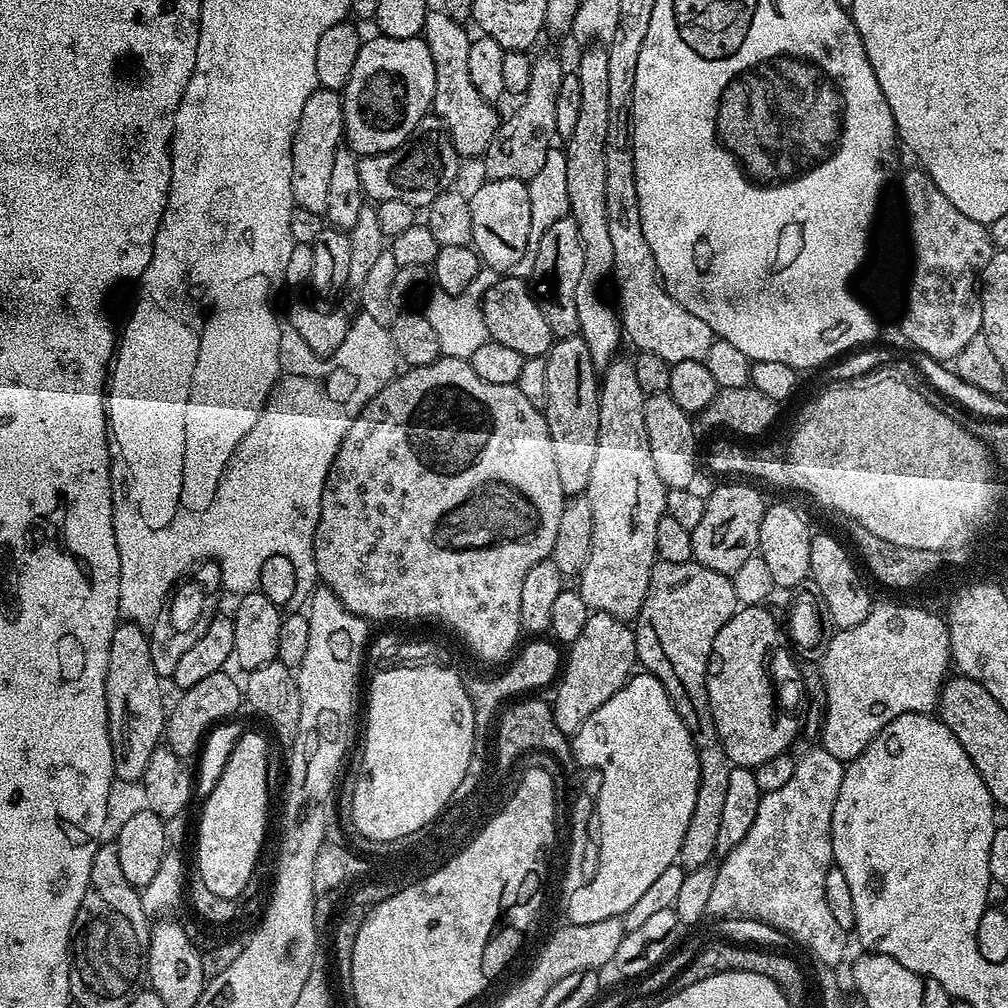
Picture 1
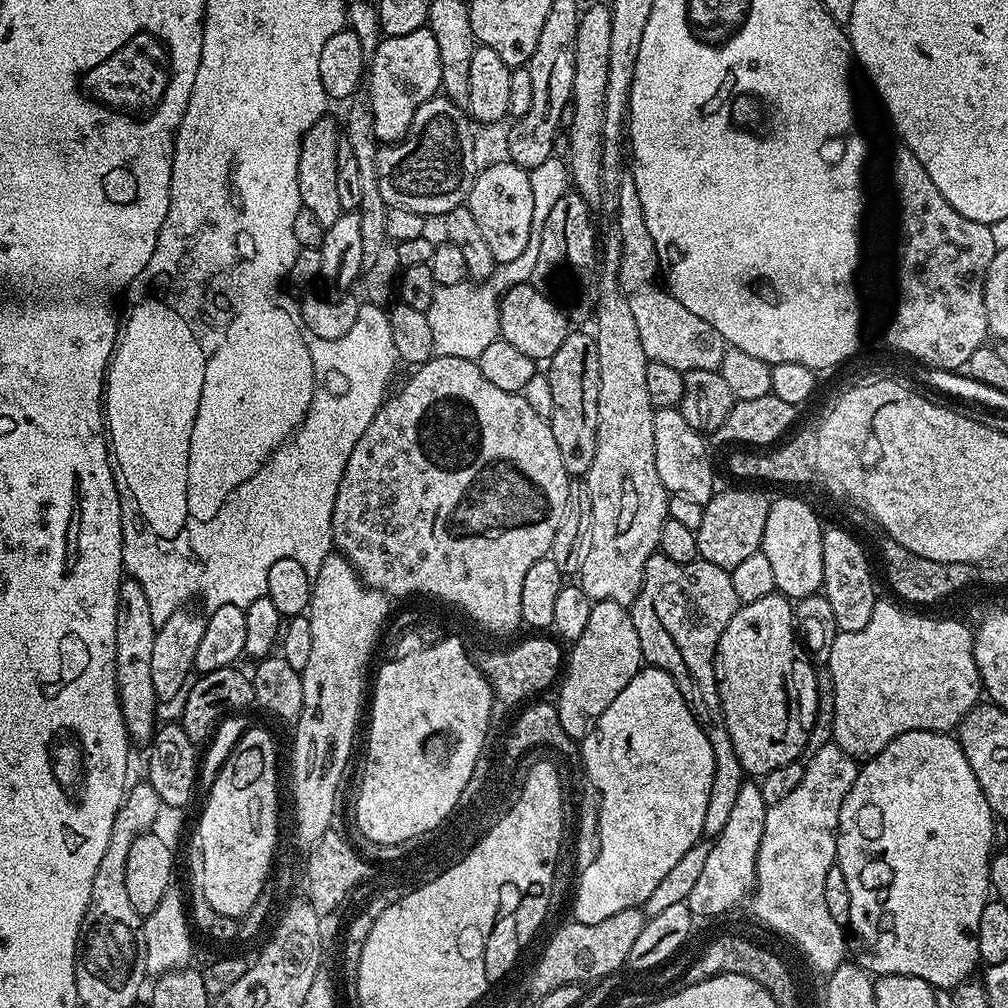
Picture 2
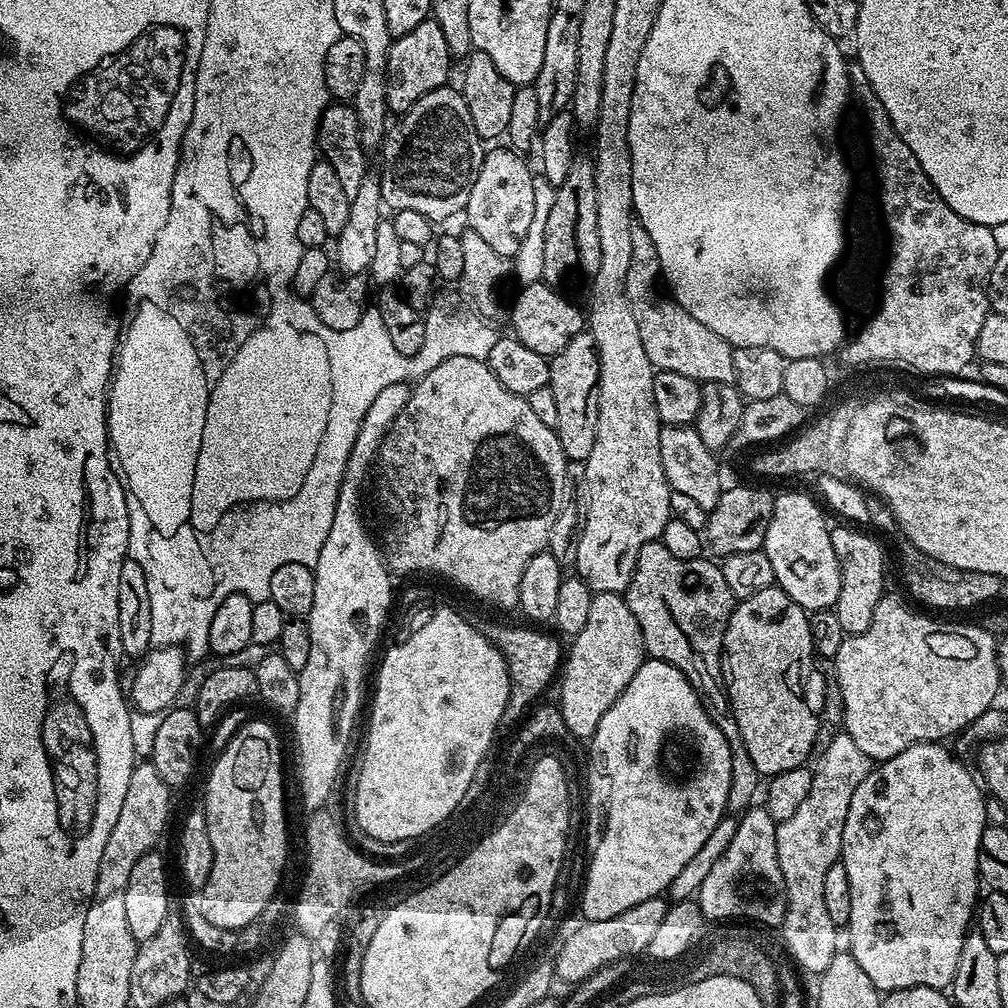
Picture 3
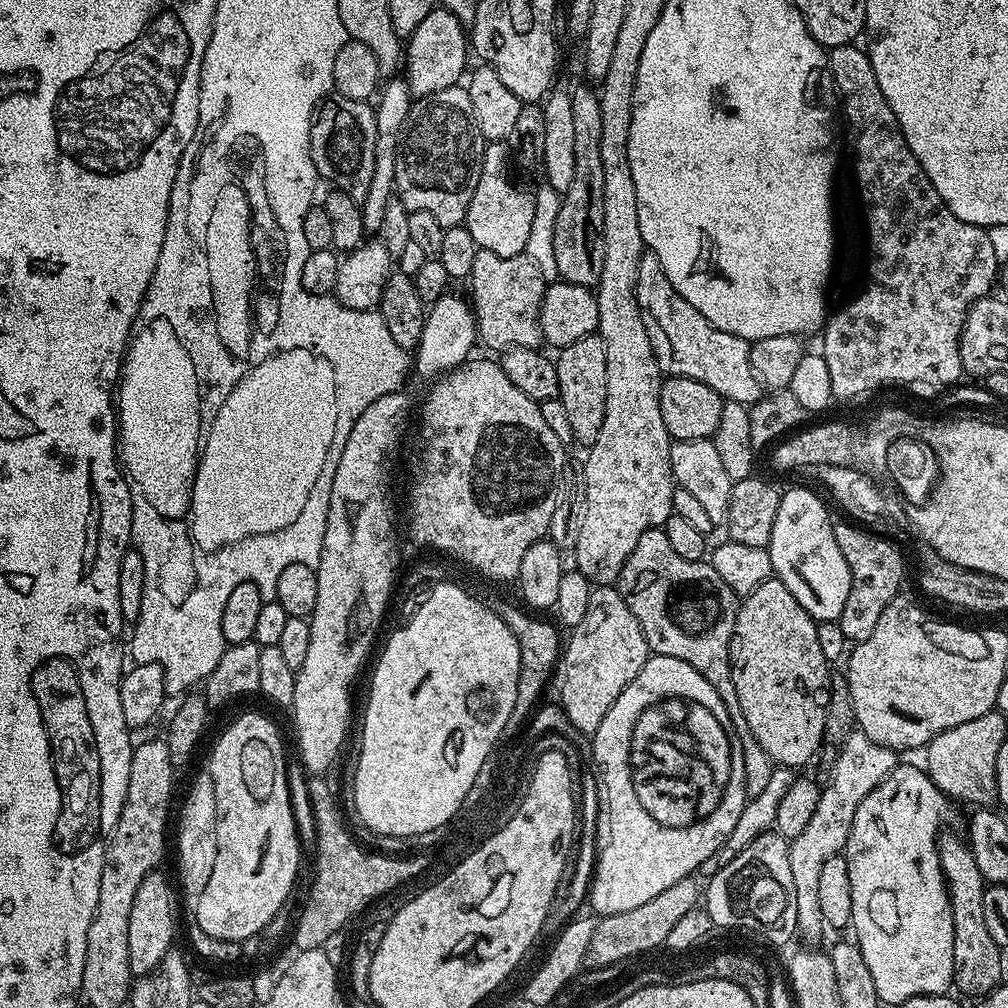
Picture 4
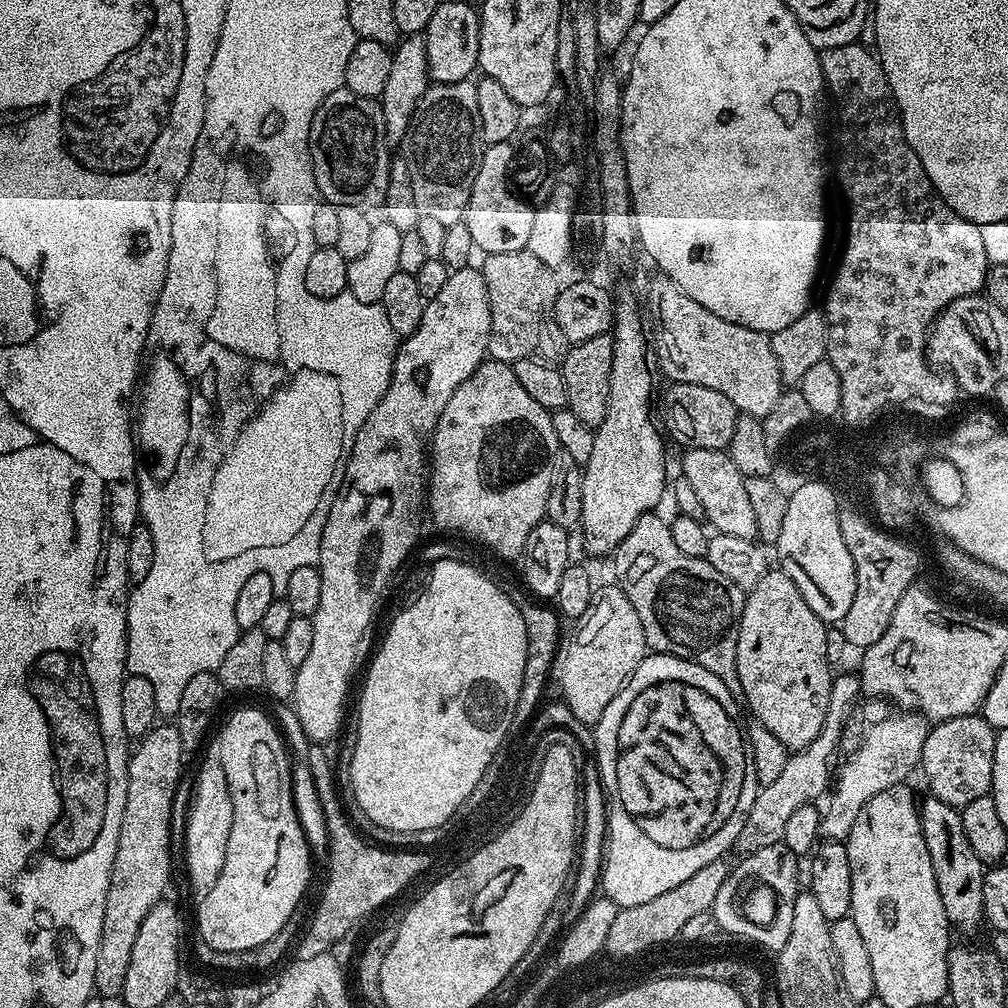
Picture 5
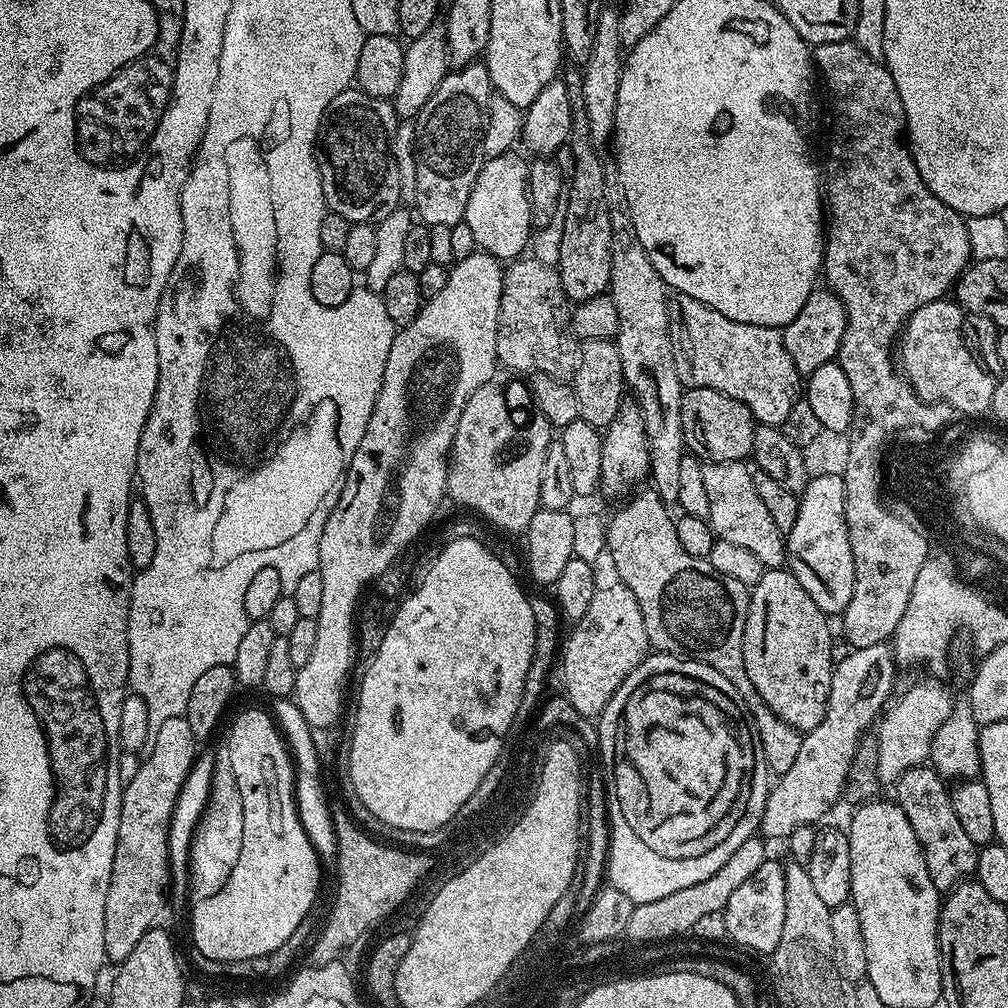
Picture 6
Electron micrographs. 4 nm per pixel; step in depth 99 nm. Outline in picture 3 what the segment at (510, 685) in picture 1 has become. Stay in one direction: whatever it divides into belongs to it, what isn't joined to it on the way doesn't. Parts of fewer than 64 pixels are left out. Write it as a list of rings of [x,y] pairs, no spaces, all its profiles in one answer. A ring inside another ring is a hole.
[[[488,622],[485,625],[481,625],[481,632],[488,640],[491,640],[493,644],[499,649],[499,651],[503,654],[504,660],[507,662],[508,668],[508,677],[511,680],[511,692],[510,698],[507,699],[506,710],[503,711],[503,718],[501,720],[501,725],[503,727],[508,728],[508,726],[512,725],[517,721],[519,723],[525,712],[529,709],[529,706],[550,684],[555,681],[557,674],[562,666],[562,659],[564,656],[564,650],[561,644],[552,636],[544,633],[538,632],[536,630],[532,630],[530,626],[524,626],[528,628],[520,628],[518,626],[510,626],[506,628],[504,625],[498,622]]]

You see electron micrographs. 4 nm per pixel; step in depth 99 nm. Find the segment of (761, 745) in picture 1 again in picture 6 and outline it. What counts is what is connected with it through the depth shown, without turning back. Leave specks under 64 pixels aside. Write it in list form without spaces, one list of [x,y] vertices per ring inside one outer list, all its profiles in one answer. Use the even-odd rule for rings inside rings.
[[[787,567],[767,569],[757,584],[751,585],[748,597],[748,613],[746,614],[746,626],[744,627],[744,665],[746,674],[750,674],[750,682],[754,690],[790,726],[794,726],[802,734],[808,732],[822,718],[828,709],[828,695],[830,694],[830,682],[832,681],[833,662],[830,658],[830,646],[834,639],[834,633],[828,629],[829,617],[802,590],[802,582],[794,578],[794,574]]]

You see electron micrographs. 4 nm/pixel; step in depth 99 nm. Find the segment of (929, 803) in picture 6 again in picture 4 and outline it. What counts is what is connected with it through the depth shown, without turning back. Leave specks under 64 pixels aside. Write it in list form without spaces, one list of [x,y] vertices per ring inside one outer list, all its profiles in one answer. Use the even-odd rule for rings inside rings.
[[[948,830],[941,831],[938,837],[940,865],[944,867],[944,882],[948,886],[948,897],[954,918],[954,984],[966,995],[980,998],[1000,987],[1005,979],[1005,953],[1000,944],[994,942],[994,937],[990,935],[990,930],[986,926],[982,903],[986,882],[974,862],[971,847],[961,837],[960,840],[956,836],[951,836]]]

